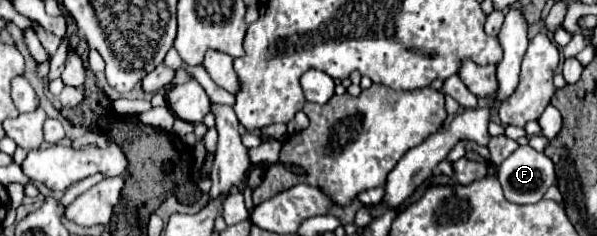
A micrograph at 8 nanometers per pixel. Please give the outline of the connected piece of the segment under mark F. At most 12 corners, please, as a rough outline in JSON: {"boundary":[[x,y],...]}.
{"boundary":[[530,145],[498,167],[512,203],[538,203],[554,163]]}

